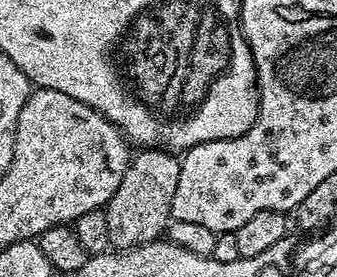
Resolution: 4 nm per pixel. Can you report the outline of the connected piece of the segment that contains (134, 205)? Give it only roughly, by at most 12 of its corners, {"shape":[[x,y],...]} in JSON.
{"shape":[[143,148],[104,206],[111,246],[159,240],[181,160]]}

